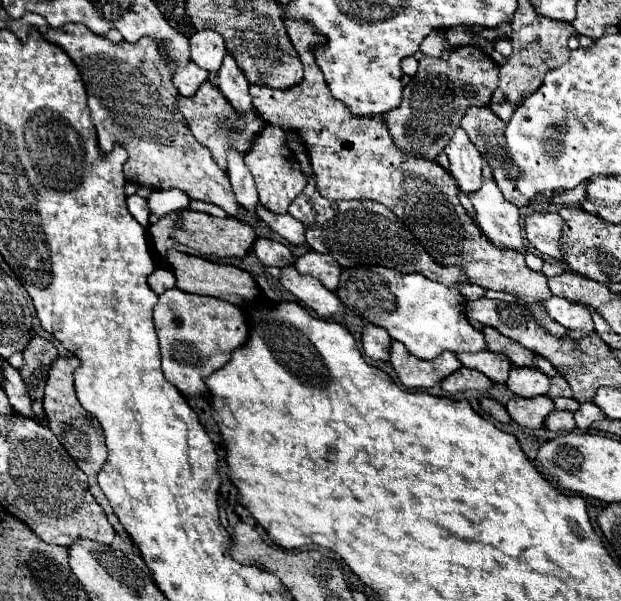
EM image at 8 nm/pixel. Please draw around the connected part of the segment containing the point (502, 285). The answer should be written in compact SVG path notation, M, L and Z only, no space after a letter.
M284 16L288 36L302 60L304 80L288 90L276 90L266 84L250 84L250 96L256 112L270 124L282 130L296 132L306 146L306 154L314 168L318 192L328 200L376 200L388 206L422 242L430 256L444 266L460 266L468 278L486 288L502 290L524 298L556 336L566 330L554 322L546 310L544 300L552 296L546 284L546 276L526 268L524 254L510 248L494 246L476 222L468 216L458 200L456 180L434 160L422 160L418 156L406 156L392 140L388 126L380 114L354 116L340 100L332 96L328 84L316 64L314 48L326 44L326 38L310 24Z

